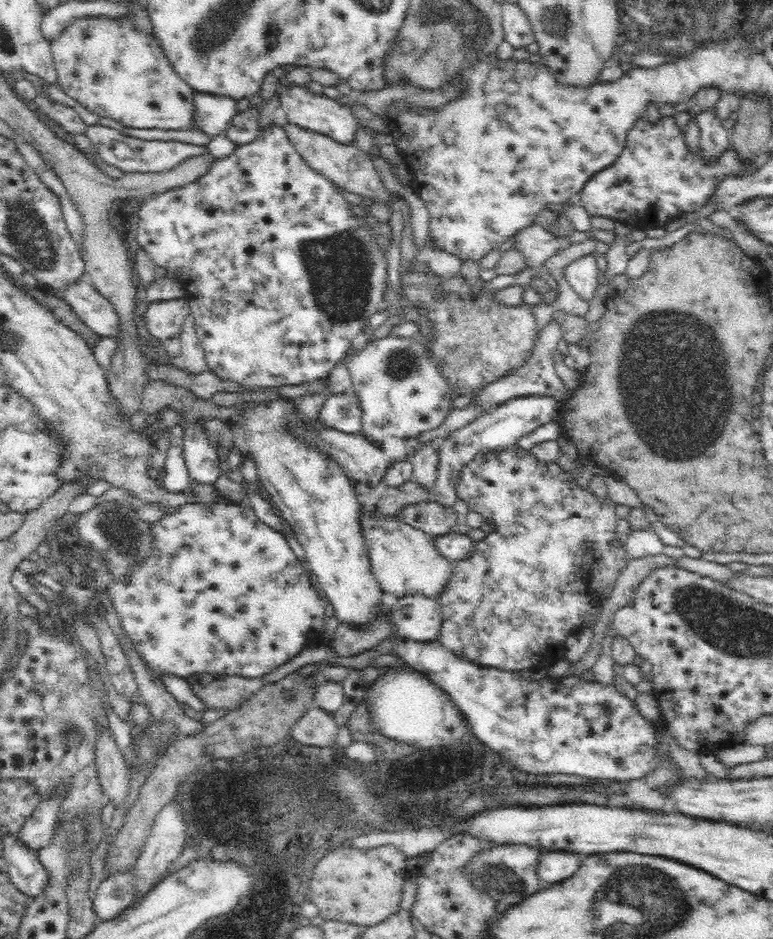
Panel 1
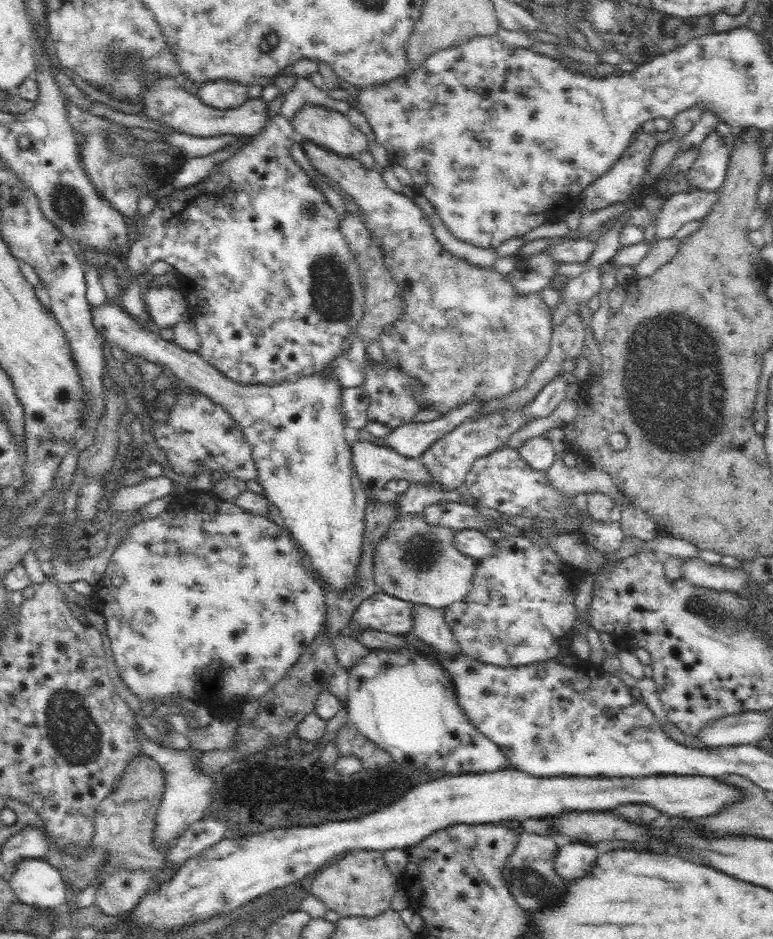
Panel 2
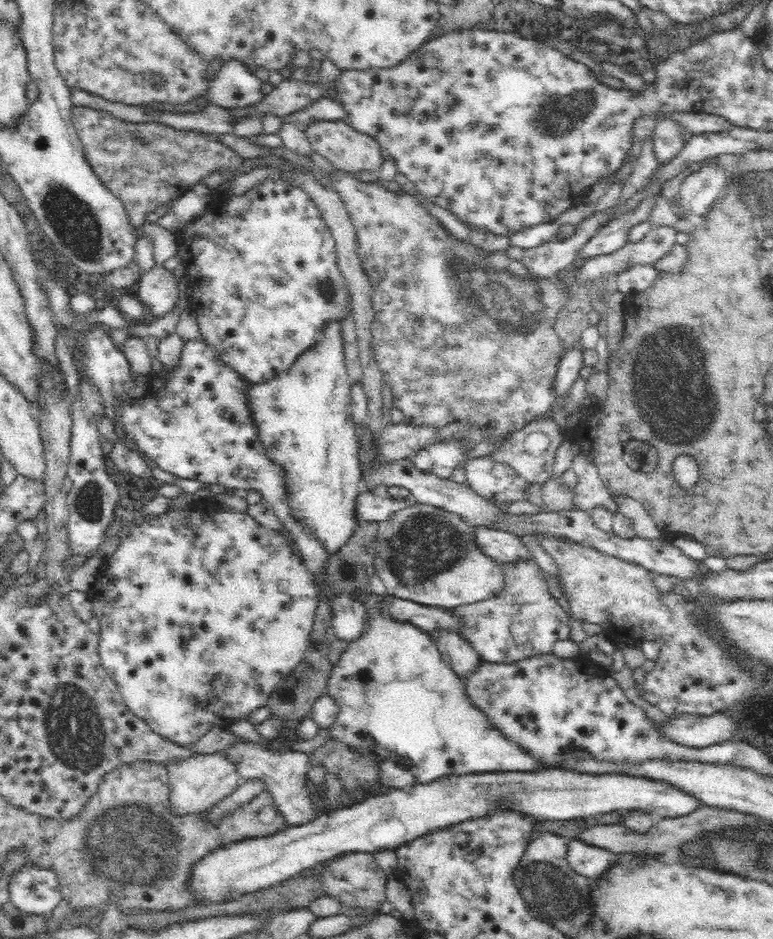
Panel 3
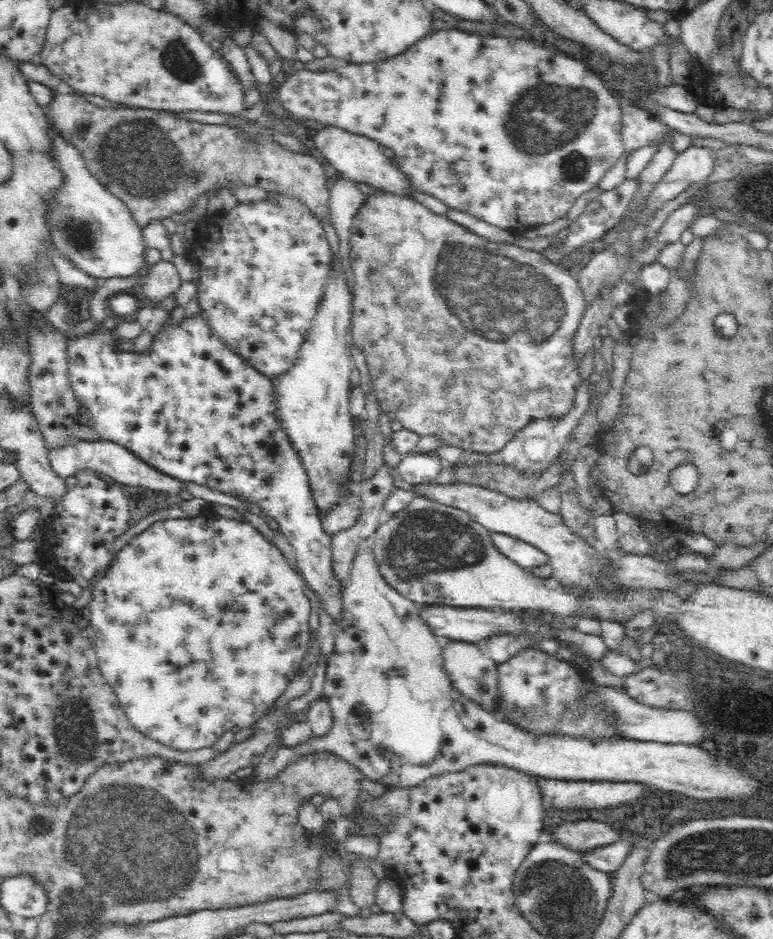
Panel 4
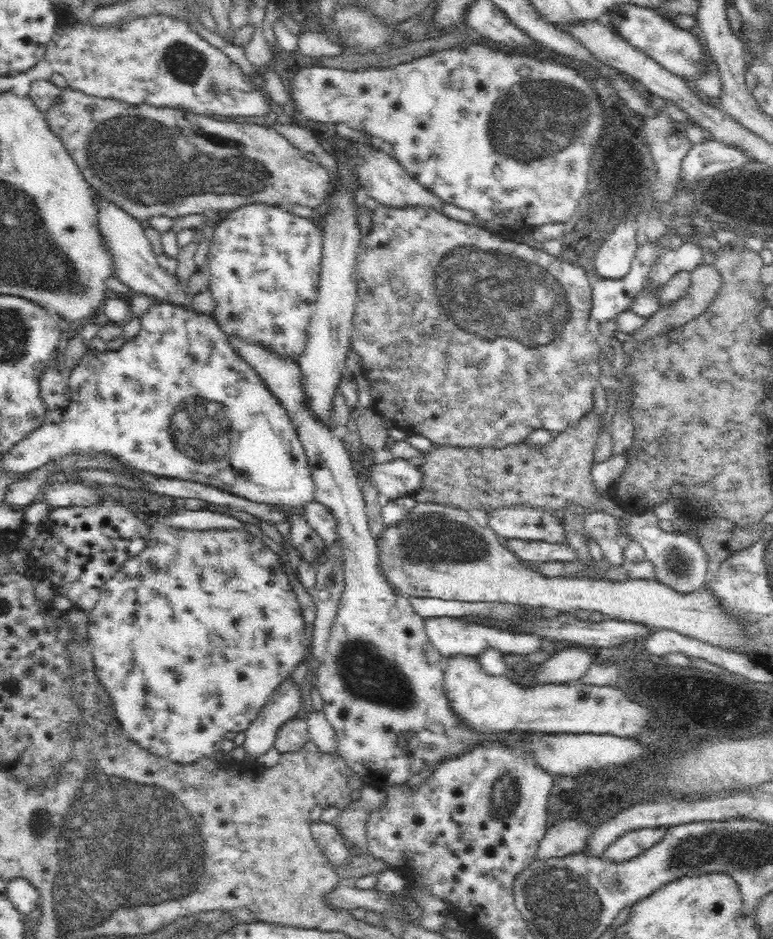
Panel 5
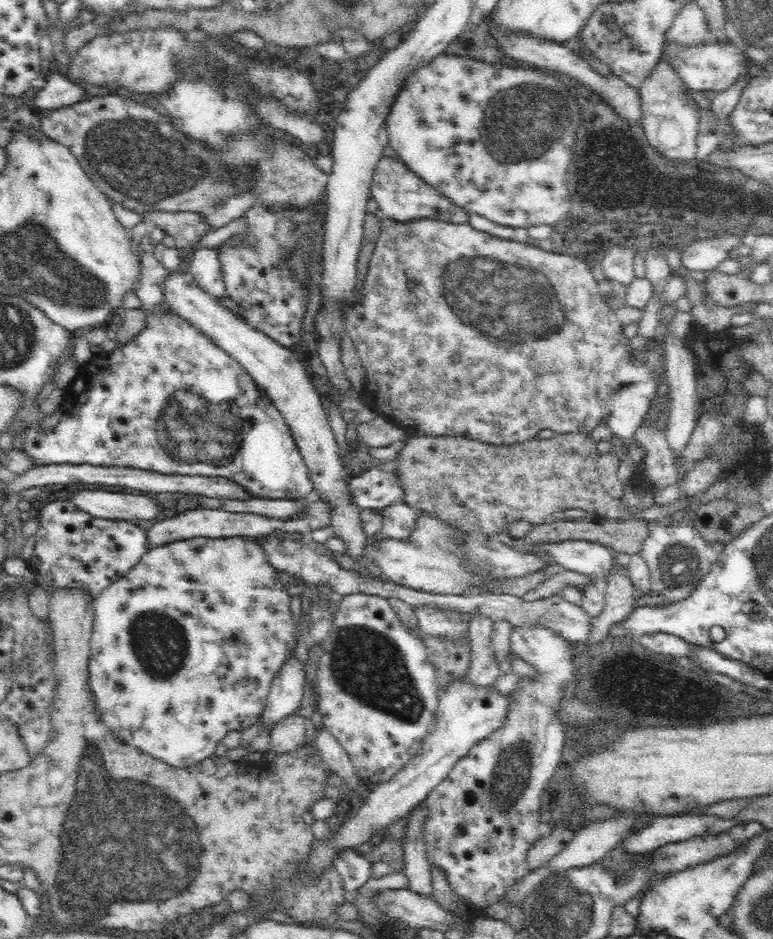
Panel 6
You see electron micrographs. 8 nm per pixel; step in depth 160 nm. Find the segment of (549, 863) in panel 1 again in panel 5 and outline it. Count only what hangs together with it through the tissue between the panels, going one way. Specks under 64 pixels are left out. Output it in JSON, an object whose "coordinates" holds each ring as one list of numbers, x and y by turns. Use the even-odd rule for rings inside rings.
{"coordinates":[[636,828,624,832,602,850,600,859,612,863,623,863,632,860,660,840,664,829]]}

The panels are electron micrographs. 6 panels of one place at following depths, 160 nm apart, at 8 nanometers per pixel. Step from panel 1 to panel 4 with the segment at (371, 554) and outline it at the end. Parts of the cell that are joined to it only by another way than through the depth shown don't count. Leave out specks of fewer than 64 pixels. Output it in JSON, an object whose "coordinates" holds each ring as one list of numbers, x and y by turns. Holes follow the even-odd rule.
{"coordinates":[[413,496,411,502,399,512,386,515,380,522,372,551,378,572,384,580,404,598,421,605,446,605,450,607,496,608,504,610,542,608,554,611,562,619,572,620,575,609,581,604,576,593,568,591,552,577,540,579,527,573,502,555,490,541,491,533,472,521,466,512]]}

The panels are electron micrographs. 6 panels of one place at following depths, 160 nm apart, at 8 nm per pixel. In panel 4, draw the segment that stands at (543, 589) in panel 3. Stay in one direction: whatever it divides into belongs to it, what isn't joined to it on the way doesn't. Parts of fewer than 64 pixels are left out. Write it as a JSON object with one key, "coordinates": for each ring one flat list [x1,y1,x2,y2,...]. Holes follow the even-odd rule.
{"coordinates":[[488,608,486,610,493,612,493,614,499,610,509,612,520,621,520,628,516,628,516,630,496,630,496,632,492,632,492,634,488,634,488,636,484,638,487,640,486,650,488,650,488,654,490,654,490,659,498,665,508,662,508,660,518,655,520,651,538,647,540,640,544,637,555,638,570,645,574,644,574,646,578,646,584,651,587,658,591,659,599,659,600,656,604,654,604,650,607,649,600,636,580,632,573,620,570,618,562,619,562,617,558,617,554,611,546,611,546,609,542,608,520,610]]}

